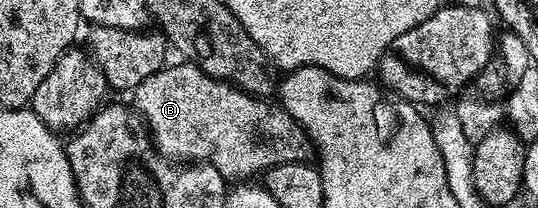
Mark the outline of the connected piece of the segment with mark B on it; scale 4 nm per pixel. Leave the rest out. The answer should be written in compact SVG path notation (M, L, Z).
M167 64L156 75L148 75L148 79L144 79L144 83L140 83L132 91L133 108L144 122L154 148L162 156L169 157L175 163L211 165L230 183L253 178L250 177L253 173L261 174L274 165L283 165L289 161L305 162L309 153L311 156L312 142L307 137L306 130L300 127L300 123L296 123L296 119L292 119L292 115L281 104L253 97L228 81L218 81L217 78L208 76L196 64L181 64Z

